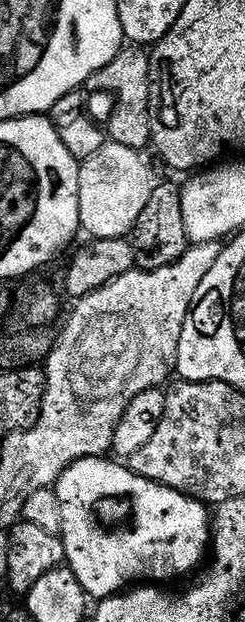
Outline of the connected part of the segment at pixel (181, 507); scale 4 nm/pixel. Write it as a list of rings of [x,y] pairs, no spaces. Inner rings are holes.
[[[110,456],[82,457],[71,461],[65,471],[61,471],[53,488],[61,507],[58,534],[63,538],[65,565],[80,581],[88,598],[109,597],[143,578],[151,583],[170,582],[167,581],[170,577],[179,577],[197,568],[199,560],[208,556],[213,532],[208,506],[196,497],[137,475],[126,464]]]

